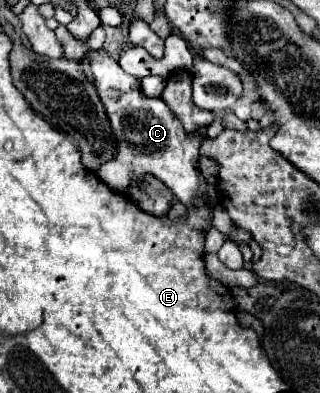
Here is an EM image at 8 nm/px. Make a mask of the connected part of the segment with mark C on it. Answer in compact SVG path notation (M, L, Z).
M90 51L88 53L88 59L90 59L90 67L92 67L92 75L94 75L94 83L96 83L96 89L98 89L98 95L100 99L104 101L104 107L106 107L106 113L108 113L108 119L112 123L112 129L114 129L114 137L118 141L118 155L116 159L108 161L106 165L102 165L98 169L98 177L114 191L120 191L124 193L130 185L130 181L134 179L140 179L144 173L152 173L156 177L160 177L172 191L174 195L188 207L194 205L194 199L198 195L204 197L206 205L214 207L218 203L218 191L216 185L210 185L206 179L200 173L200 155L198 155L198 145L200 145L200 139L202 139L202 133L200 137L196 135L190 135L190 133L184 133L182 131L182 125L176 121L176 117L172 117L172 111L162 103L162 99L146 99L142 97L142 89L140 89L140 83L138 79L130 77L128 73L124 73L124 69L120 67L118 61L114 61L112 57L108 57L104 51Z

